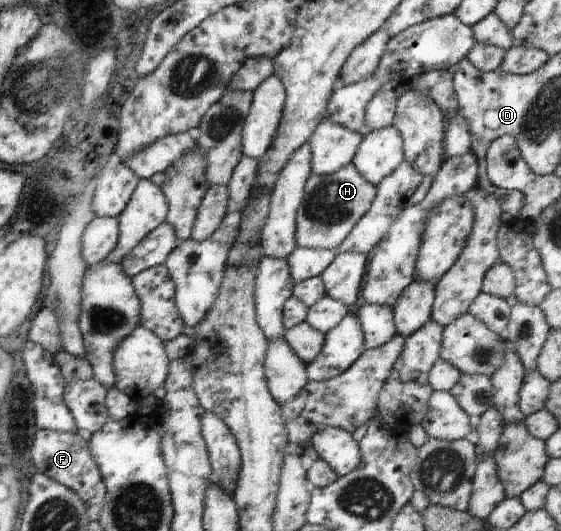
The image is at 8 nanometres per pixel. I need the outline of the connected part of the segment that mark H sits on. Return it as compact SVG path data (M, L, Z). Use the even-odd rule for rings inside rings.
M352 163L326 176L312 173L296 212L296 246L335 251L355 224L370 210L377 186L370 184Z

